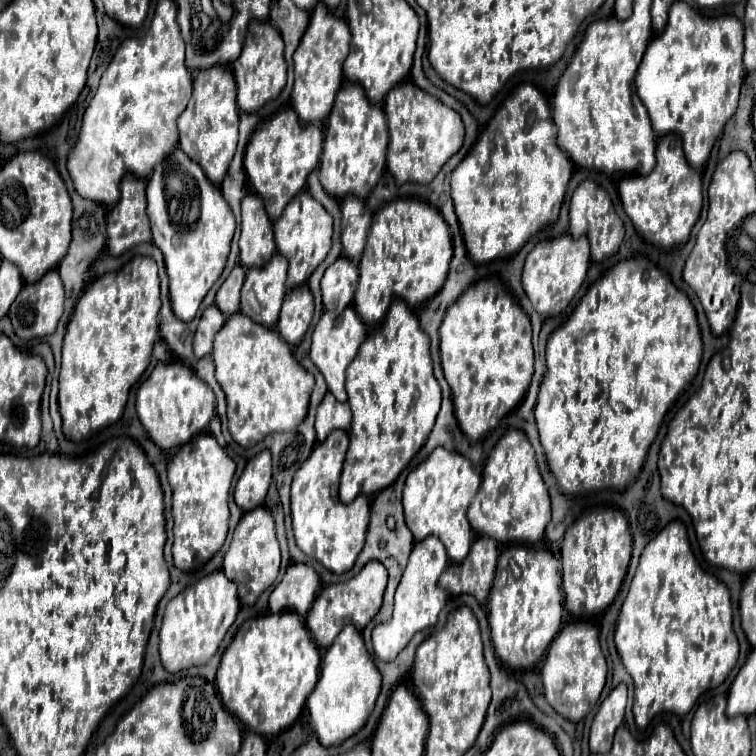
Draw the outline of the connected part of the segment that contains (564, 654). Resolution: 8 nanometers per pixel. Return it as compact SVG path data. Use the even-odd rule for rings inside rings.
M589 622L567 624L553 640L541 668L545 700L569 722L583 720L597 704L605 686L607 662L599 646L599 628Z

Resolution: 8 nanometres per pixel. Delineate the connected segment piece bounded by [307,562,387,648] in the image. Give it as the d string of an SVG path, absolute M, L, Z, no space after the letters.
M369 562L355 578L323 588L323 592L317 596L315 604L307 614L307 628L317 646L327 648L335 640L339 630L347 624L355 624L359 630L363 630L367 622L371 622L373 616L379 612L383 604L385 586L387 586L387 570L379 562Z

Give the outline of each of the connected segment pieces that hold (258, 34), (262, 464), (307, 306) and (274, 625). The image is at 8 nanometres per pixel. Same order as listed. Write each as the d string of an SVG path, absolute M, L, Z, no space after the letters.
M251 22L249 32L245 38L245 46L241 56L233 62L233 74L237 80L237 106L253 114L261 106L265 106L267 100L277 98L279 92L285 88L287 82L287 62L283 58L283 40L275 28L271 28L269 22Z
M263 450L251 458L235 486L235 502L243 512L263 504L271 484L271 452Z
M301 284L287 292L277 322L277 330L287 344L297 346L303 340L305 332L309 330L311 320L313 320L313 296L309 292L309 286Z
M295 612L285 614L269 614L259 618L249 618L241 624L233 642L225 650L221 658L221 666L217 670L217 690L221 694L223 706L237 716L249 730L259 732L259 736L277 736L287 730L297 716L301 714L307 696L317 684L319 678L321 656L317 652L315 642L311 642L309 632L305 630L301 618Z

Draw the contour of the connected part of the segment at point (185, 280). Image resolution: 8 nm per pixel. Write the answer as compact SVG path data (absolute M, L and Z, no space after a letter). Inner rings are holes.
M175 150L167 160L159 162L153 176L147 180L147 214L151 220L151 232L153 232L153 244L163 252L167 276L169 276L169 294L171 294L171 306L179 320L191 322L207 296L209 288L215 284L215 280L221 276L229 250L231 240L235 234L235 216L229 208L229 204L223 200L221 190L207 180L199 164L195 164L183 150Z

